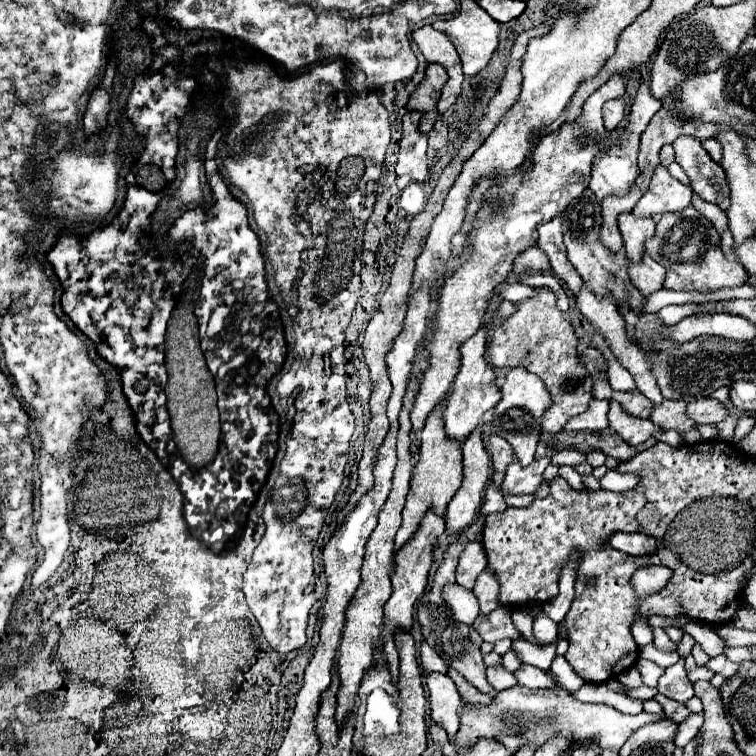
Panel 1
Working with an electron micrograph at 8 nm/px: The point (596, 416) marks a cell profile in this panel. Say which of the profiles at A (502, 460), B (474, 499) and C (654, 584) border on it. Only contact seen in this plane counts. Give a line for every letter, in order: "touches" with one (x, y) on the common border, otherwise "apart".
A: apart
B: apart
C: apart

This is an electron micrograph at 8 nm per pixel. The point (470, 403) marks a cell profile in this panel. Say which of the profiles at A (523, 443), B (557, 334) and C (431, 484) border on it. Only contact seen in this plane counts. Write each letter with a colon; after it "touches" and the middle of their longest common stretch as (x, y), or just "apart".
A: touches (500, 396)
B: touches (486, 353)
C: touches (443, 427)

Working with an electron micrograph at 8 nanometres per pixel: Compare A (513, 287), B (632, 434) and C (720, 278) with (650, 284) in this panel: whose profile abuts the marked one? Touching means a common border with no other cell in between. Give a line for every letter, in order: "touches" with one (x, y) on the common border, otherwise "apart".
A: apart
B: apart
C: touches (659, 264)

